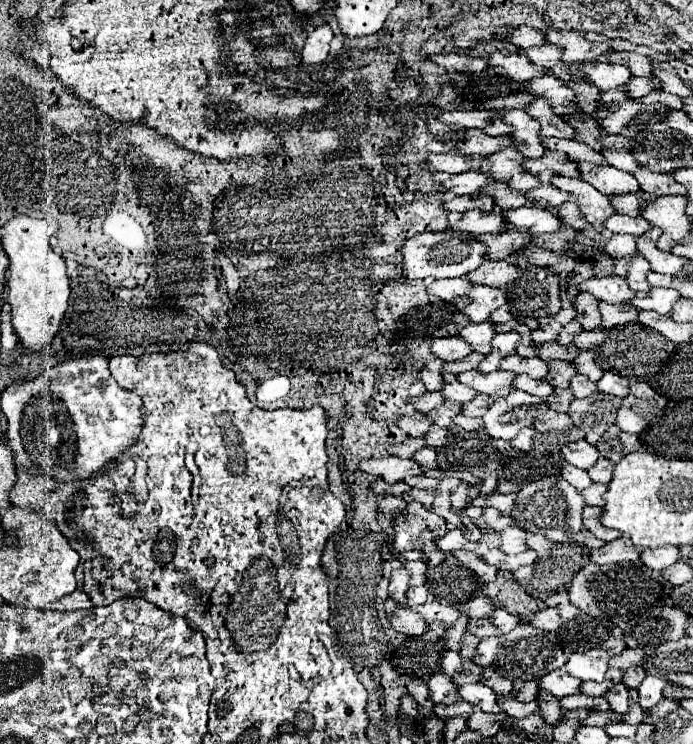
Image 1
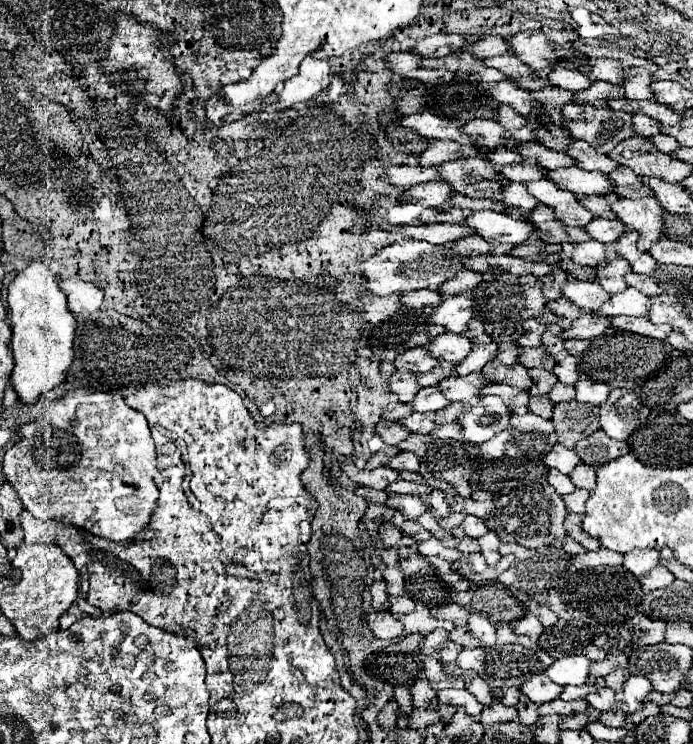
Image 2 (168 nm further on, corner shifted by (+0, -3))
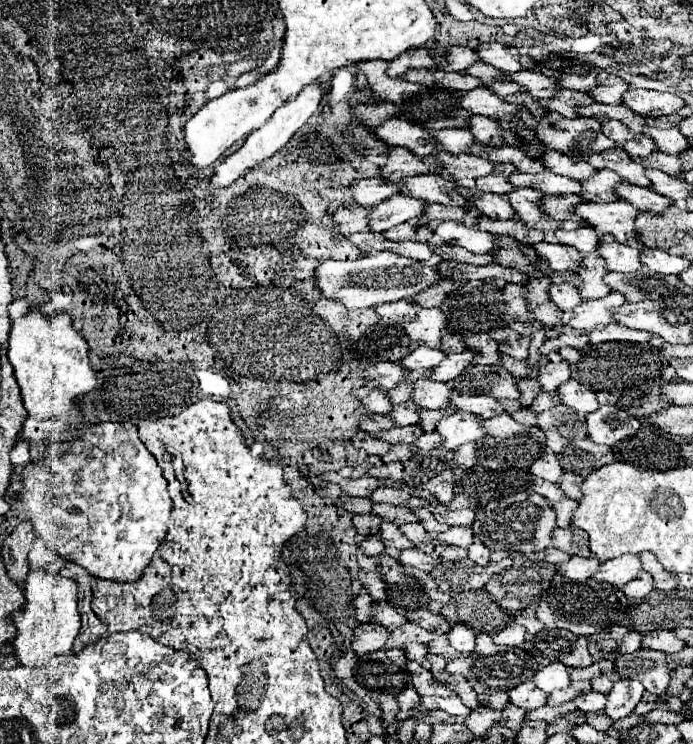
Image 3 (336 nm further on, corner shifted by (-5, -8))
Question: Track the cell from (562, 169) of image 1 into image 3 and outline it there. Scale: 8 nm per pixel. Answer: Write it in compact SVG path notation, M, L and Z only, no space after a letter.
M491 173L491 175L485 175L485 177L477 179L475 185L477 185L479 191L485 191L485 193L499 193L499 195L509 193L509 191L515 189L515 187L509 185L507 175L503 175L503 173Z

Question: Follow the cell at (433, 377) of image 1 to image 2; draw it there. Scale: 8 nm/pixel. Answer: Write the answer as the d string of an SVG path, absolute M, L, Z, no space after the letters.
M396 372L390 378L390 390L398 394L400 402L412 402L414 396L420 392L418 374L412 372Z

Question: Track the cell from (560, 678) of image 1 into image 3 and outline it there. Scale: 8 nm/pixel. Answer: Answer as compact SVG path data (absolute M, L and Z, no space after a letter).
M525 681L517 687L513 687L511 691L507 691L507 695L509 695L509 703L513 703L513 705L525 709L525 711L543 707L545 701L547 701L547 695L541 689L533 687L531 681Z

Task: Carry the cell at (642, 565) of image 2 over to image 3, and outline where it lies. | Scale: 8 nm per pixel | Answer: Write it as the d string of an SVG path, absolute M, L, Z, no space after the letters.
M621 555L617 559L603 561L599 569L593 573L597 581L611 583L615 587L625 585L633 577L637 577L637 571L641 571L641 561L637 555Z

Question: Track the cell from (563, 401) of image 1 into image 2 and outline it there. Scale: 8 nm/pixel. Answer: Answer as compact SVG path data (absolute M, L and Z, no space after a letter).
M530 396L528 410L534 412L536 416L550 418L552 416L552 410L554 410L554 404L548 400L548 396Z

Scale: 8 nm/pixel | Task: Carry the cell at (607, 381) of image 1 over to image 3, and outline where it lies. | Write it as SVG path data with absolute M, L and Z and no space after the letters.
M569 379L563 385L559 385L557 393L559 393L561 403L575 409L575 411L591 413L591 411L595 411L599 407L597 395L593 391L585 389L585 385L579 385L575 379Z

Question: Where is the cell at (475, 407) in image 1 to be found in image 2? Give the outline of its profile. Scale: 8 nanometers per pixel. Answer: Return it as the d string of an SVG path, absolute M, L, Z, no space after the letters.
M454 402L450 406L446 406L444 410L440 410L436 414L436 424L444 424L444 422L456 422L456 418L466 412L470 408L470 404L464 404L464 402Z

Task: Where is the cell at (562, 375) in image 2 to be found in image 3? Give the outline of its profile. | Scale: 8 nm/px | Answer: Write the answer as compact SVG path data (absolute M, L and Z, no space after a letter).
M559 361L559 363L545 363L539 367L537 373L537 381L541 385L541 391L557 391L557 387L561 383L565 383L569 379L569 363Z

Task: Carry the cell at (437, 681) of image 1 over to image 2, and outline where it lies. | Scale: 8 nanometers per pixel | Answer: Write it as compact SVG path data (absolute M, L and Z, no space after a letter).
M418 680L412 686L412 694L414 694L414 708L436 708L438 706L436 690L430 686L430 680Z

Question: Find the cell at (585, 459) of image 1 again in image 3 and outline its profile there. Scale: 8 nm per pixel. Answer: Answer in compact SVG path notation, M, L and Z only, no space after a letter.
M545 455L545 457L539 457L531 467L529 467L529 473L535 475L535 477L541 477L545 481L551 481L551 483L557 483L563 475L561 471L561 463L557 463L557 457L555 455Z

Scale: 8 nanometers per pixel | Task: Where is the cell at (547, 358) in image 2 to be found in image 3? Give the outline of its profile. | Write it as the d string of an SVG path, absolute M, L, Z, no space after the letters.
M501 355L501 367L505 371L509 371L515 379L523 379L523 377L535 377L537 375L537 369L531 369L525 361L517 361L517 359L511 359L507 355Z

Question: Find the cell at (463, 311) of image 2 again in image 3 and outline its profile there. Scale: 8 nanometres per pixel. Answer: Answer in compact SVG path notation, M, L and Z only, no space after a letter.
M439 307L419 309L417 317L405 325L407 337L427 347L439 347L443 331L445 331L445 313Z

